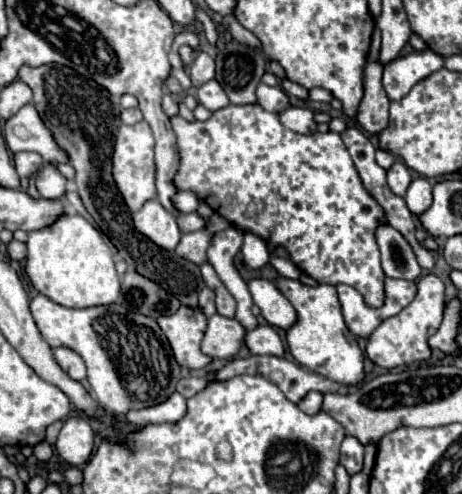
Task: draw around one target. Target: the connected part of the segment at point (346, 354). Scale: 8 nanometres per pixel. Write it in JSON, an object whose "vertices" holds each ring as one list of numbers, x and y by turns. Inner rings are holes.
{"vertices":[[276,278,276,288,290,300,298,318,286,332,288,350,298,364,316,374,322,374,340,384,356,384,364,378,364,360,362,350,358,348,356,338,344,324,342,310,338,306,336,288,330,284,322,286,304,286,300,280]]}

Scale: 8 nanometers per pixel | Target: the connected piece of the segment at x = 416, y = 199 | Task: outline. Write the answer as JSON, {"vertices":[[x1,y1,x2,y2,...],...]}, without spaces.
{"vertices":[[416,178,410,184,404,200,408,204,408,210,414,216,420,216,420,214,424,214,430,208,430,202,432,202,432,186,424,178]]}

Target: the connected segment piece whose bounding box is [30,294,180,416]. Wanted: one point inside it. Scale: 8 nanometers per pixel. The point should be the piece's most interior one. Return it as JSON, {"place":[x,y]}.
{"place":[130,364]}

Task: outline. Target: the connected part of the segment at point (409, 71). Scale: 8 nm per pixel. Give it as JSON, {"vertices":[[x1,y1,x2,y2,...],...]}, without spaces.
{"vertices":[[432,50,400,56,388,66,384,66,384,92,388,94,388,98,404,98,416,82,440,70,442,66,444,58]]}

